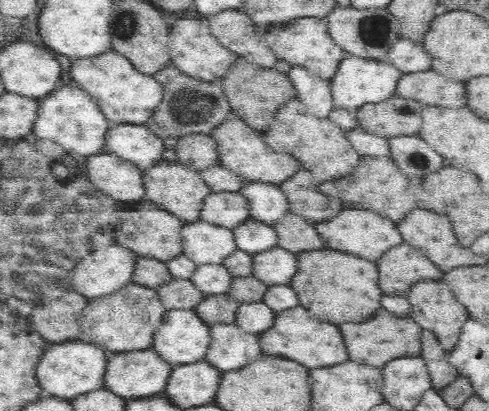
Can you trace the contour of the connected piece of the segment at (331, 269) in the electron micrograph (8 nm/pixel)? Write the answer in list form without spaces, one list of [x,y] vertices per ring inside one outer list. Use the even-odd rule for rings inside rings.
[[[316,250],[298,254],[298,272],[290,286],[296,290],[300,306],[310,310],[318,320],[344,324],[362,322],[380,310],[382,290],[376,280],[378,270],[374,262],[334,250]]]

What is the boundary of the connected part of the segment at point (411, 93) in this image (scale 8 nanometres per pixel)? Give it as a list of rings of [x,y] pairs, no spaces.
[[[432,68],[405,73],[397,84],[396,94],[406,99],[438,107],[458,108],[466,104],[467,88],[464,82],[432,72]]]

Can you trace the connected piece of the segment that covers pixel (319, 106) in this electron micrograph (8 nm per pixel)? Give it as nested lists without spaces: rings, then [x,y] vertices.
[[[292,67],[288,76],[298,90],[298,98],[308,106],[310,114],[320,118],[329,116],[335,108],[329,79],[321,79],[304,67]]]

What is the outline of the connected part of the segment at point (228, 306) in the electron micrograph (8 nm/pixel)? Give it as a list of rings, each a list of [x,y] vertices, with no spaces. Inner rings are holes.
[[[227,292],[219,295],[207,295],[193,309],[209,325],[216,323],[232,324],[239,303]]]

